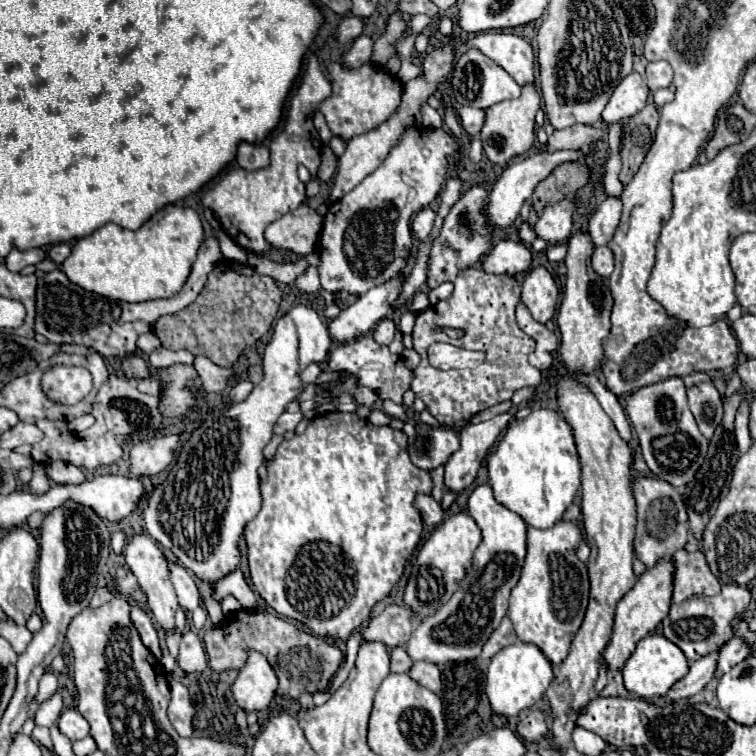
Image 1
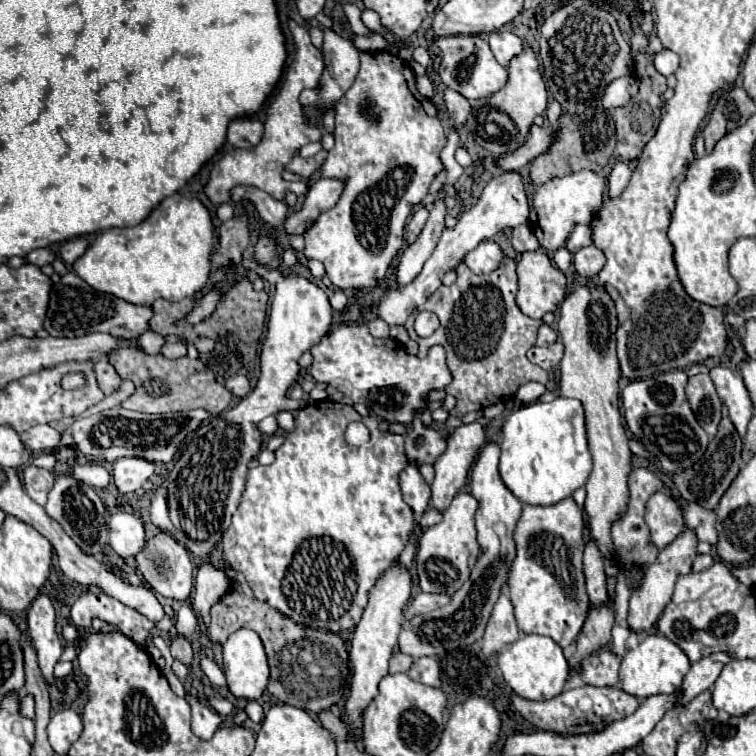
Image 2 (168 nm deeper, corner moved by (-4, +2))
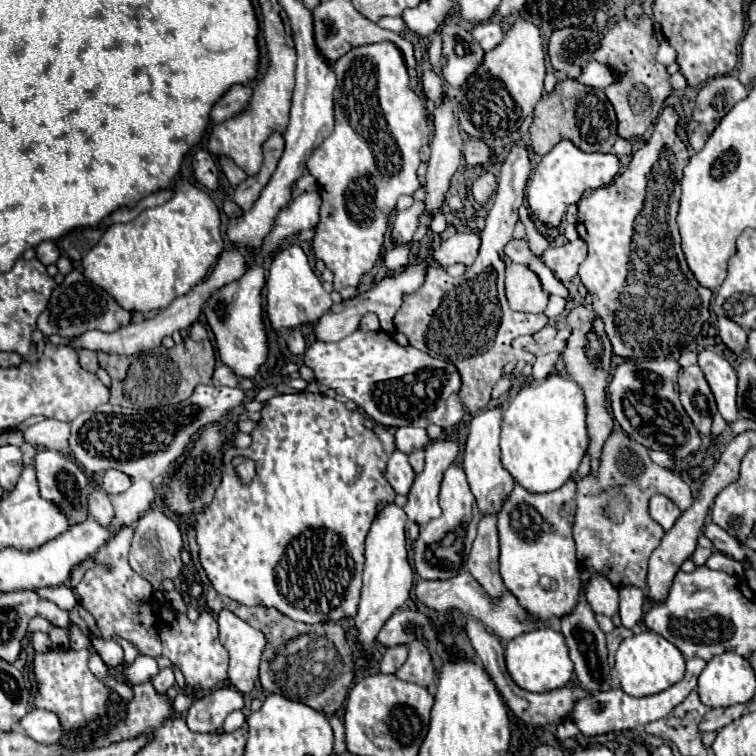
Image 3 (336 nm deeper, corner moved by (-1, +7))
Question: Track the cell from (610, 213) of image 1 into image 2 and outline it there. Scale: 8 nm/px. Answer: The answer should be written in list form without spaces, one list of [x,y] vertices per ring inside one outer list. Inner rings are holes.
[[[620,160],[620,162],[614,164],[612,174],[610,174],[610,178],[608,178],[608,194],[610,194],[612,198],[618,196],[618,194],[626,188],[626,184],[628,184],[628,180],[630,180],[630,174],[632,174],[632,170],[630,170],[630,164],[628,164],[628,162]]]

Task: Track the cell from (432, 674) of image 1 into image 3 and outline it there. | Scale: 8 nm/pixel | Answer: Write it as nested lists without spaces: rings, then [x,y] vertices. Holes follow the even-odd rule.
[[[413,641],[413,645],[409,645],[409,657],[395,675],[403,681],[411,681],[421,687],[435,685],[437,677],[435,677],[433,661],[427,647],[421,641]]]

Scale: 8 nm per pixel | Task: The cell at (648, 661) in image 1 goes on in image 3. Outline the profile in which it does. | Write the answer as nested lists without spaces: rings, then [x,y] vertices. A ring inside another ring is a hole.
[[[643,631],[625,639],[615,655],[615,673],[621,681],[621,689],[633,697],[647,697],[665,691],[667,687],[681,681],[685,675],[685,659],[681,651],[653,631]]]

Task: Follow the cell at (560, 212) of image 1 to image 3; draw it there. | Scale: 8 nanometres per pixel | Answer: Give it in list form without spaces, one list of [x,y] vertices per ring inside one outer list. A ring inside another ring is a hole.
[[[561,141],[553,147],[551,153],[547,153],[539,161],[535,173],[529,179],[527,201],[531,213],[547,229],[557,229],[569,205],[579,203],[579,199],[587,189],[599,189],[603,185],[609,185],[609,181],[613,181],[617,171],[619,159],[613,153],[583,153],[571,141]]]

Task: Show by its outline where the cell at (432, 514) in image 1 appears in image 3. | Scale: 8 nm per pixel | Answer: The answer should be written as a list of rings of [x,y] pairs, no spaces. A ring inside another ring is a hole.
[[[395,451],[387,463],[387,481],[399,495],[407,495],[413,481],[415,481],[415,471],[409,465],[409,459],[405,453]]]

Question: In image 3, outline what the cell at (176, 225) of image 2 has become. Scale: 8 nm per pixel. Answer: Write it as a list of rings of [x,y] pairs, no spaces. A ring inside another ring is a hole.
[[[181,181],[175,189],[175,197],[161,207],[145,209],[139,217],[131,223],[113,223],[99,243],[81,259],[81,267],[85,277],[89,277],[95,285],[105,289],[109,295],[117,299],[121,307],[127,311],[151,311],[151,309],[165,309],[175,297],[185,295],[197,283],[201,283],[207,271],[217,263],[223,251],[221,239],[221,219],[215,203],[211,197],[201,191],[199,187],[191,185],[189,181]]]

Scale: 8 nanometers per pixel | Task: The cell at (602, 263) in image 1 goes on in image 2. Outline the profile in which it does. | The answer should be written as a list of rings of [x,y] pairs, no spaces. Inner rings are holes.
[[[586,246],[586,248],[580,248],[574,254],[572,262],[574,262],[574,268],[576,268],[578,276],[594,278],[602,270],[606,258],[604,258],[604,254],[596,246]]]

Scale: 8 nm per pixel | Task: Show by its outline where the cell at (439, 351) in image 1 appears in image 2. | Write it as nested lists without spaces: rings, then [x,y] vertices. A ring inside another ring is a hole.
[[[366,324],[338,326],[330,330],[316,346],[310,348],[312,366],[310,374],[316,382],[334,386],[352,402],[362,402],[370,414],[384,418],[386,422],[412,424],[416,412],[428,408],[428,396],[434,390],[442,390],[452,382],[452,374],[446,366],[446,352],[442,346],[432,346],[426,358],[404,352],[392,338],[374,338]]]

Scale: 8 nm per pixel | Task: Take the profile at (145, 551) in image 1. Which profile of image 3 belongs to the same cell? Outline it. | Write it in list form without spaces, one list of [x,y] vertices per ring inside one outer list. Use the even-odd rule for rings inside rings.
[[[95,489],[95,491],[89,495],[89,513],[91,513],[91,517],[93,517],[101,527],[109,527],[109,525],[113,523],[113,517],[115,517],[113,503],[109,501],[109,497],[107,497],[101,489]]]

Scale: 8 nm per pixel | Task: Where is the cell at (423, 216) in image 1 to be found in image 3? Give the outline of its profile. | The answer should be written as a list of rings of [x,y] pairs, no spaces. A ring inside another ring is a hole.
[[[415,201],[409,209],[397,213],[395,223],[393,223],[393,231],[391,231],[393,243],[397,243],[397,245],[411,243],[411,239],[413,239],[417,227],[419,227],[419,216],[424,209],[424,201]]]

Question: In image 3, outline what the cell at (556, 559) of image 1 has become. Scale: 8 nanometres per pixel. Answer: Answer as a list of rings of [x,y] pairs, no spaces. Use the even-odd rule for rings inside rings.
[[[569,479],[561,489],[551,493],[529,493],[521,485],[515,485],[513,493],[507,497],[499,519],[499,543],[501,543],[501,577],[505,587],[517,597],[519,605],[531,615],[535,623],[547,623],[553,617],[571,615],[577,607],[581,593],[581,577],[579,577],[579,561],[575,553],[573,541],[573,517],[575,517],[575,481]]]

